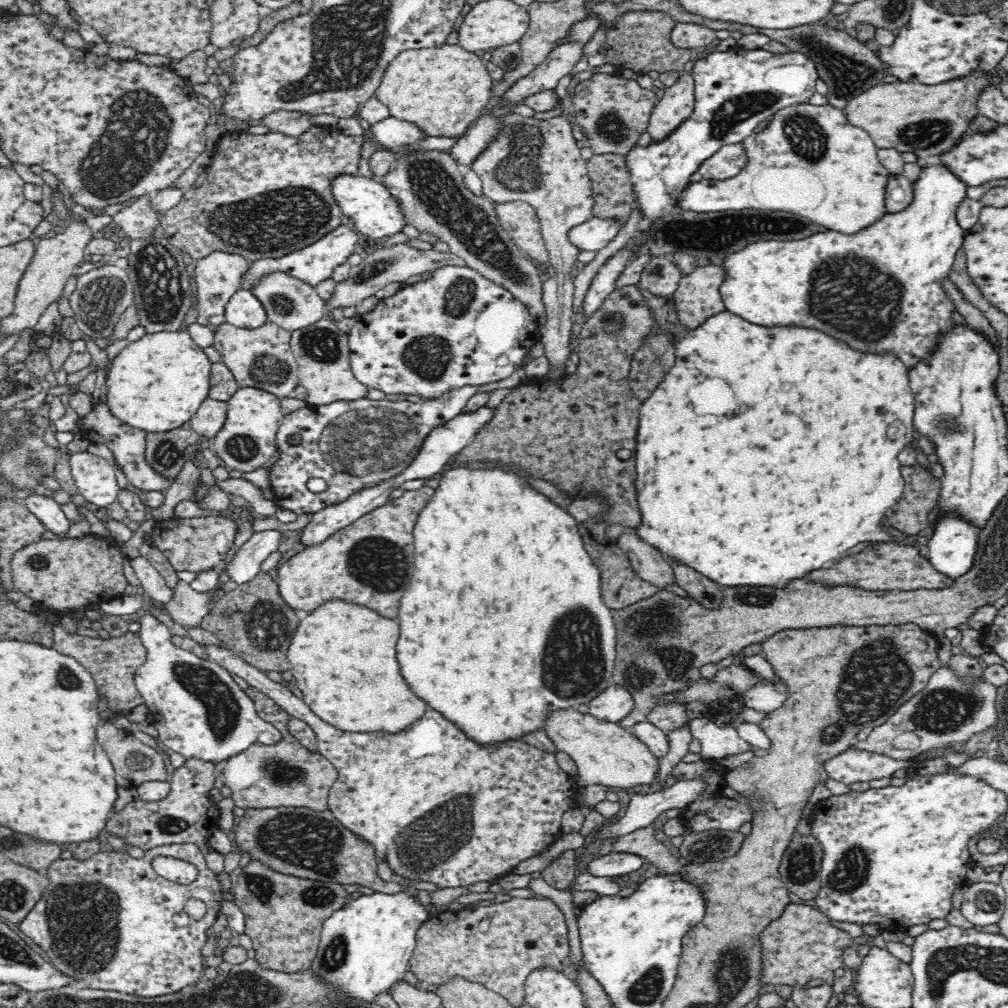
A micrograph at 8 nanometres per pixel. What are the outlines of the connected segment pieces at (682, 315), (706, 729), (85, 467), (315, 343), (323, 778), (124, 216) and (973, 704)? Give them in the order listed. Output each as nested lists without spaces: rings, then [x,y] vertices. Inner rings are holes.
[[[722,267],[696,268],[690,275],[680,279],[677,289],[668,296],[676,311],[678,322],[685,331],[694,330],[709,316],[722,312],[725,304],[719,293],[719,286],[726,278]]]
[[[706,716],[689,722],[691,734],[699,740],[698,747],[704,761],[718,761],[731,754],[750,751],[750,744],[739,737],[736,730],[720,729]]]
[[[88,451],[70,453],[69,467],[77,493],[99,513],[117,499],[118,481],[110,463]]]
[[[322,318],[310,324],[310,326],[291,331],[290,349],[296,357],[298,365],[299,385],[307,390],[307,403],[311,405],[325,405],[335,400],[356,400],[366,394],[367,386],[358,382],[351,371],[349,360],[350,350],[348,349],[348,335],[345,331],[338,329],[335,321],[330,318]]]
[[[246,686],[244,693],[255,705],[258,717],[273,725],[282,733],[278,745],[267,747],[262,744],[250,747],[228,760],[215,764],[216,778],[223,786],[232,790],[231,798],[236,808],[310,808],[316,812],[328,811],[328,796],[336,782],[337,772],[322,755],[310,754],[290,733],[288,724],[291,716],[274,700],[254,686]]]
[[[143,195],[141,199],[112,216],[110,231],[113,235],[135,240],[152,236],[152,232],[160,222],[160,215],[152,213],[149,196]]]
[[[942,666],[929,678],[925,688],[914,694],[906,704],[878,727],[869,730],[865,740],[855,741],[852,748],[874,752],[895,760],[914,759],[921,753],[934,749],[946,749],[964,744],[979,733],[992,729],[997,724],[997,687],[988,684],[986,679],[976,679],[974,675],[962,675],[950,666]]]

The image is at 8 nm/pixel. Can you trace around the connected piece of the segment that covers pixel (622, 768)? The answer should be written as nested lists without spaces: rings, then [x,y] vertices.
[[[573,707],[550,712],[543,731],[558,752],[570,756],[577,764],[574,781],[578,788],[601,784],[611,789],[636,790],[641,784],[650,784],[659,768],[659,759],[642,741],[636,740],[630,730],[622,729],[617,723],[599,720],[589,713],[582,714]]]

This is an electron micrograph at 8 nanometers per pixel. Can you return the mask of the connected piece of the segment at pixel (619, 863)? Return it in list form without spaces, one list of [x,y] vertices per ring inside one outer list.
[[[610,852],[591,860],[586,865],[586,873],[598,878],[622,876],[638,870],[644,858],[635,854]]]

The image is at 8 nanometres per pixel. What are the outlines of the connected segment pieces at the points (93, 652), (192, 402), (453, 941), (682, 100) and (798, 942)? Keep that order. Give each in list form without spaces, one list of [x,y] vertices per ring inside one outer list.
[[[56,624],[53,628],[53,637],[52,647],[62,654],[73,656],[90,672],[99,692],[108,697],[112,715],[116,715],[120,710],[125,711],[126,714],[126,711],[128,712],[134,706],[144,705],[144,700],[135,686],[137,668],[146,662],[146,647],[138,633],[128,631],[121,637],[94,639],[84,635],[70,635]]]
[[[188,330],[146,333],[140,340],[128,343],[126,348],[122,348],[117,356],[111,359],[111,365],[105,376],[105,405],[114,418],[132,428],[152,434],[174,430],[190,420],[202,402],[209,397],[211,366],[212,363],[208,361],[204,350],[194,344]]]
[[[547,897],[521,898],[475,909],[446,911],[430,917],[416,934],[416,946],[409,960],[409,969],[419,978],[420,985],[445,983],[451,976],[460,975],[502,995],[510,1004],[520,1006],[524,1001],[526,977],[538,967],[554,967],[568,972],[571,965],[568,927],[558,906]]]
[[[681,71],[678,79],[667,87],[662,98],[658,99],[657,105],[652,109],[647,131],[654,141],[665,139],[686,117],[693,111],[695,103],[695,82],[692,72]]]
[[[788,903],[782,911],[782,914],[768,923],[764,927],[762,934],[759,934],[759,943],[762,954],[762,974],[759,976],[761,984],[772,984],[772,986],[790,986],[806,984],[810,980],[823,980],[826,984],[832,986],[836,979],[834,970],[843,968],[842,949],[845,946],[856,946],[848,933],[830,925],[828,916],[822,914],[822,911],[816,907],[810,906],[810,903],[796,904]]]

